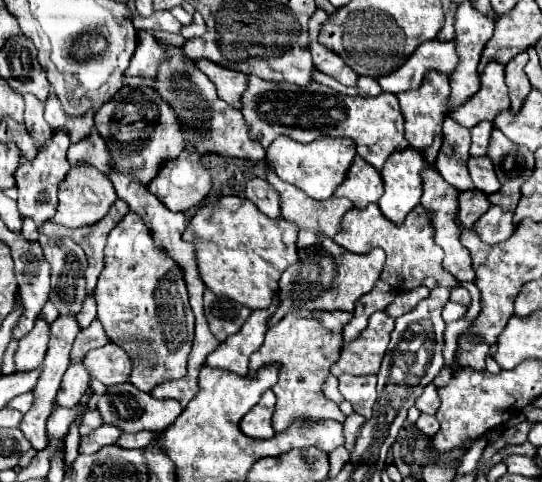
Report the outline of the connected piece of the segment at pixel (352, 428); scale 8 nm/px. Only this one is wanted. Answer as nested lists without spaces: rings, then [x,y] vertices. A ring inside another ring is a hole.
[[[354,412],[344,420],[344,445],[349,452],[354,450],[356,434],[360,432],[360,426],[362,426],[364,422],[366,422],[366,418],[362,418],[360,414],[354,414]]]

